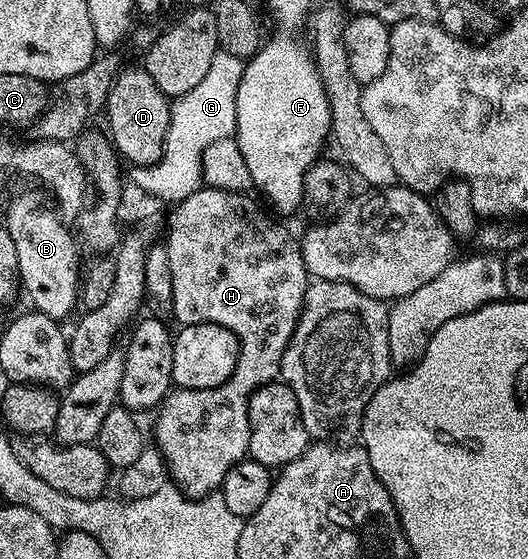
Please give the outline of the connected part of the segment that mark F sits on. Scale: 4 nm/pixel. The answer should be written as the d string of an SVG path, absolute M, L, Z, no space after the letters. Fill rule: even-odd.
M280 39L261 49L244 64L236 98L236 134L242 161L250 169L253 188L261 191L280 211L301 210L304 202L304 178L321 158L324 142L329 142L332 113L320 70L311 50L296 39Z

